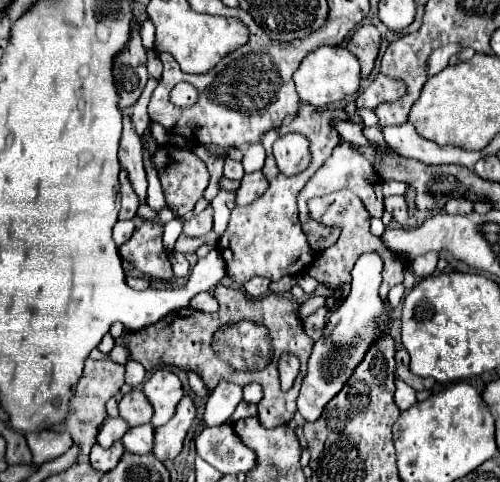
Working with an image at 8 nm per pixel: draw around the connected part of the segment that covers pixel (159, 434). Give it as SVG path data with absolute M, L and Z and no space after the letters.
M185 395L179 405L177 405L177 413L175 417L155 429L155 447L153 447L153 455L159 461L167 461L167 459L175 459L181 449L183 449L183 439L189 433L189 429L193 427L197 417L197 407L191 395Z

